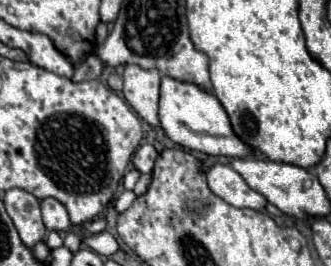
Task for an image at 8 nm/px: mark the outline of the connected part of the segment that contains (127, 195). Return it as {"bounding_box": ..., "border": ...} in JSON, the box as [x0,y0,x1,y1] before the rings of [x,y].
{"bounding_box":[114,190,136,213],"border":[[[124,190],[122,191],[119,196],[117,197],[114,208],[118,213],[124,212],[131,206],[133,201],[135,200],[136,195],[131,190]]]}

